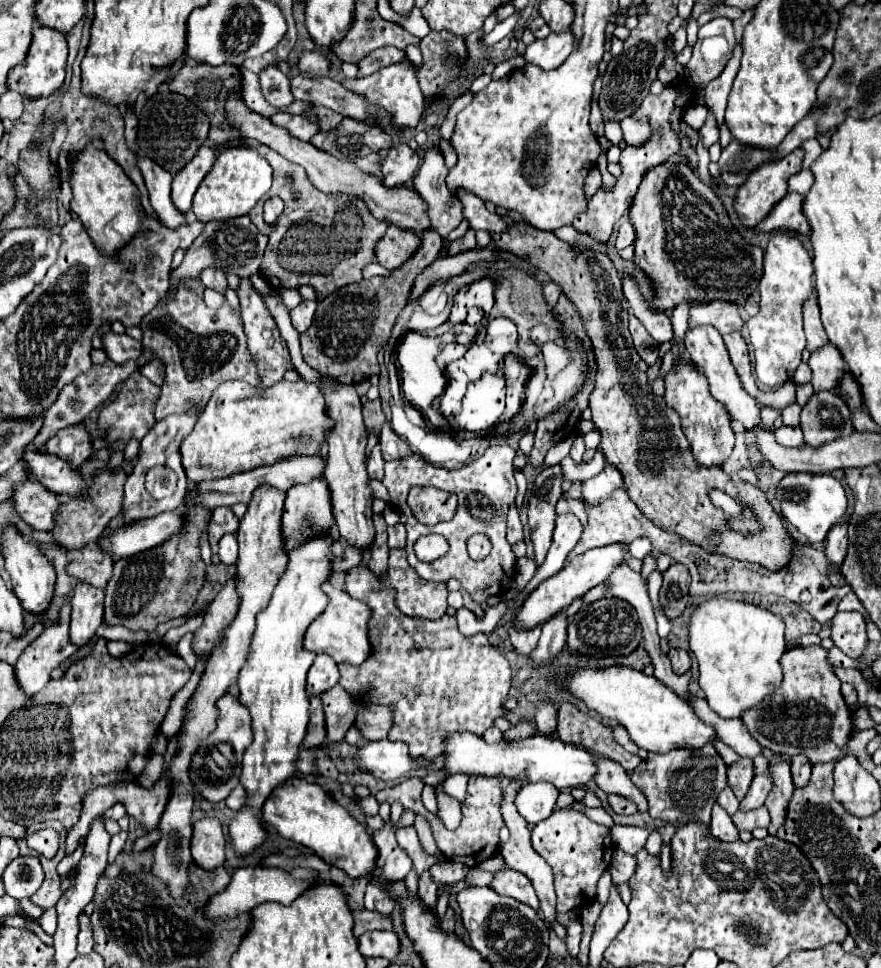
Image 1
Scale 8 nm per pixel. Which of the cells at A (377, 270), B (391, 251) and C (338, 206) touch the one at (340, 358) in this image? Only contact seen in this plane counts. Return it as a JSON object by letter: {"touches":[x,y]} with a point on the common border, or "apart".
{"A":{"touches":[377,276]},"B":{"touches":[410,257]},"C":{"touches":[341,288]}}

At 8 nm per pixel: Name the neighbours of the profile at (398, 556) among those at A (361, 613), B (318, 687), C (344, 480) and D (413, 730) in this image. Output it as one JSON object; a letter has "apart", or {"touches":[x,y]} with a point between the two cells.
{"A":"apart","B":"apart","C":"apart","D":{"touches":[403,612]}}

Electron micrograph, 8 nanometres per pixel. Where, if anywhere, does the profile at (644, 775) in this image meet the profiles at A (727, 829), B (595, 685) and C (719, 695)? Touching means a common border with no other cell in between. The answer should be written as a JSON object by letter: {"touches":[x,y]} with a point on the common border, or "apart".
{"A":{"touches":[711,812]},"B":{"touches":[680,748]},"C":"apart"}

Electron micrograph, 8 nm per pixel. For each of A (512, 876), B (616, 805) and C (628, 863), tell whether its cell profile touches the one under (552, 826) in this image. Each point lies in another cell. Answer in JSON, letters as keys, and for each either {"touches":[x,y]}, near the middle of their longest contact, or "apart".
{"A":"apart","B":"apart","C":{"touches":[611,858]}}

